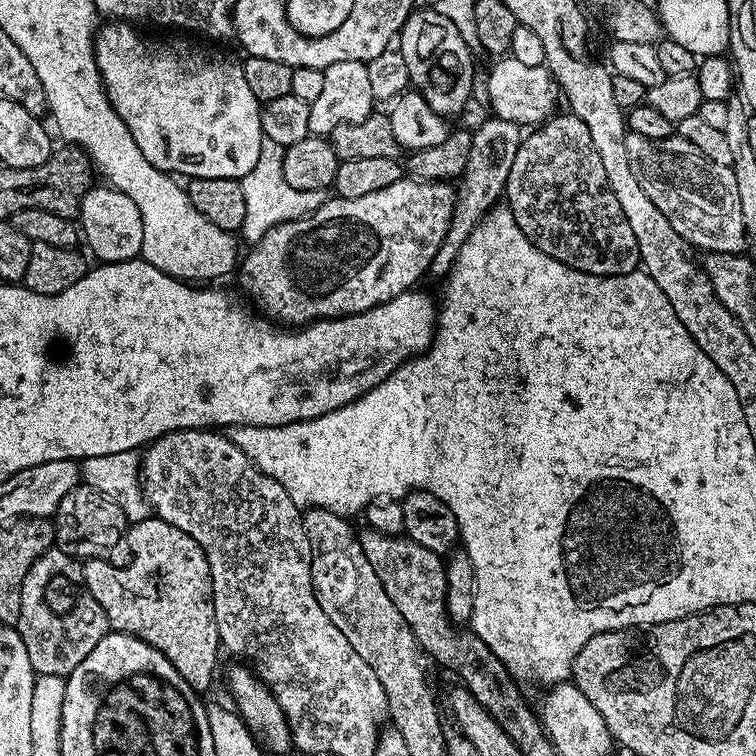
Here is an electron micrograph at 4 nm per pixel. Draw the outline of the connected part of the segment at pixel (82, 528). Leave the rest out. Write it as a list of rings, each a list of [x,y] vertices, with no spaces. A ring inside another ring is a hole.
[[[78,486],[62,498],[62,502],[56,507],[54,517],[56,526],[55,547],[60,548],[66,554],[75,556],[81,561],[103,560],[111,557],[116,547],[123,545],[126,533],[130,527],[130,521],[113,500],[103,496],[96,488]]]

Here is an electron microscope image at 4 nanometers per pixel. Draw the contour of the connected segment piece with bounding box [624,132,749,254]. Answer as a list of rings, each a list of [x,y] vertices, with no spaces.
[[[628,132],[624,141],[634,178],[638,178],[650,202],[654,202],[654,206],[666,214],[670,226],[678,230],[684,241],[693,249],[701,248],[704,254],[740,254],[745,251],[744,244],[747,245],[749,239],[742,222],[742,202],[738,202],[738,182],[734,182],[729,165],[706,158],[679,134],[651,140],[642,138],[642,134]]]

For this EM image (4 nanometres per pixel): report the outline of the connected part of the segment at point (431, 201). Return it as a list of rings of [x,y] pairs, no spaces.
[[[402,178],[383,190],[374,190],[374,194],[362,194],[362,198],[325,199],[309,216],[274,226],[249,247],[238,264],[240,284],[269,321],[284,326],[307,326],[313,320],[365,312],[419,285],[416,283],[431,269],[434,254],[446,236],[455,201],[456,188],[451,183],[415,178]]]

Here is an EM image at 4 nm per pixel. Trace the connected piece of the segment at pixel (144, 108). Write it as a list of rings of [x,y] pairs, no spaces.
[[[108,22],[105,24],[108,25],[105,28],[103,25],[94,37],[96,61],[98,62],[100,77],[104,83],[104,92],[108,96],[109,102],[114,106],[118,118],[122,118],[122,122],[126,122],[126,130],[130,130],[134,142],[138,142],[138,150],[142,150],[146,162],[150,162],[159,172],[175,174],[177,177],[184,176],[183,178],[230,178],[231,180],[241,181],[246,174],[250,174],[250,170],[254,170],[254,162],[258,162],[258,150],[265,138],[263,130],[260,129],[260,109],[262,105],[259,100],[254,98],[250,85],[247,84],[244,77],[243,67],[239,63],[219,64],[216,60],[203,60],[188,44],[178,45],[173,50],[172,56],[164,56],[164,52],[160,48],[152,48],[149,52],[144,52],[140,56],[140,36],[132,29],[135,27],[131,23]]]

